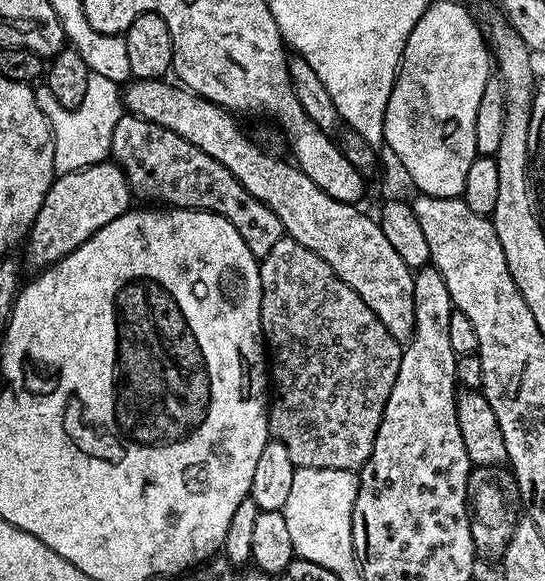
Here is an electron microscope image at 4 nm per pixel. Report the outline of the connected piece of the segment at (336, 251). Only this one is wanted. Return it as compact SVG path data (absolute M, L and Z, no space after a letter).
M166 78L161 80L131 79L121 93L125 111L129 115L138 116L156 126L164 126L172 134L180 134L180 138L184 138L192 146L204 150L208 158L216 158L216 162L220 162L220 166L227 168L236 178L236 182L240 182L240 186L244 186L244 190L252 194L252 198L264 202L264 206L268 206L268 210L272 210L272 214L280 218L282 231L289 239L300 242L300 246L324 258L324 262L332 266L334 273L348 286L352 286L352 290L356 290L360 298L364 298L372 314L376 314L376 318L384 322L392 338L396 338L399 342L409 341L414 332L414 272L406 265L404 258L400 258L400 254L392 250L388 238L384 238L381 223L375 217L373 220L372 217L365 216L360 210L361 207L345 204L324 194L324 190L320 190L320 186L316 186L316 182L312 182L312 178L308 178L308 174L301 172L297 164L289 159L281 160L280 157L265 152L260 145L253 144L242 133L241 126L234 121L237 119L227 109L221 108L219 104L213 104L210 100L205 100L203 96L196 95L189 88L183 88L174 82L169 84L168 81L169 79Z

